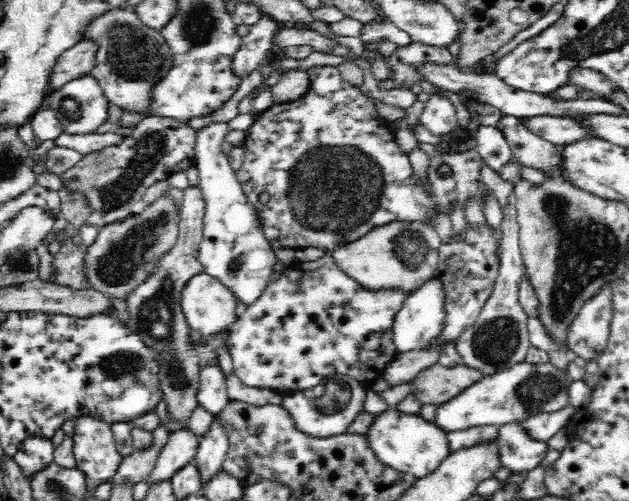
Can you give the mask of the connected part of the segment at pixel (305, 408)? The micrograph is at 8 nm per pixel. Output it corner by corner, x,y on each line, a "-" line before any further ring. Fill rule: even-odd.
334,374
316,387
285,394
282,407
293,418
295,428
311,438
325,439
347,431
351,421
364,411
367,388
351,376

